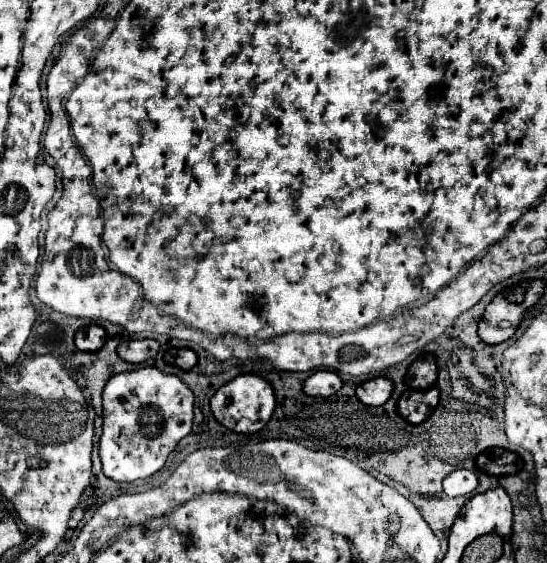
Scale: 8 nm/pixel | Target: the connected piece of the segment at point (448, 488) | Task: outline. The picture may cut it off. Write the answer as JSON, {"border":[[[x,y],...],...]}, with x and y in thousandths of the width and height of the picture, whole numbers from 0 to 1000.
{"border":[[[832,833],[810,851],[810,872],[817,883],[857,879],[872,865],[872,840],[861,833]]]}

